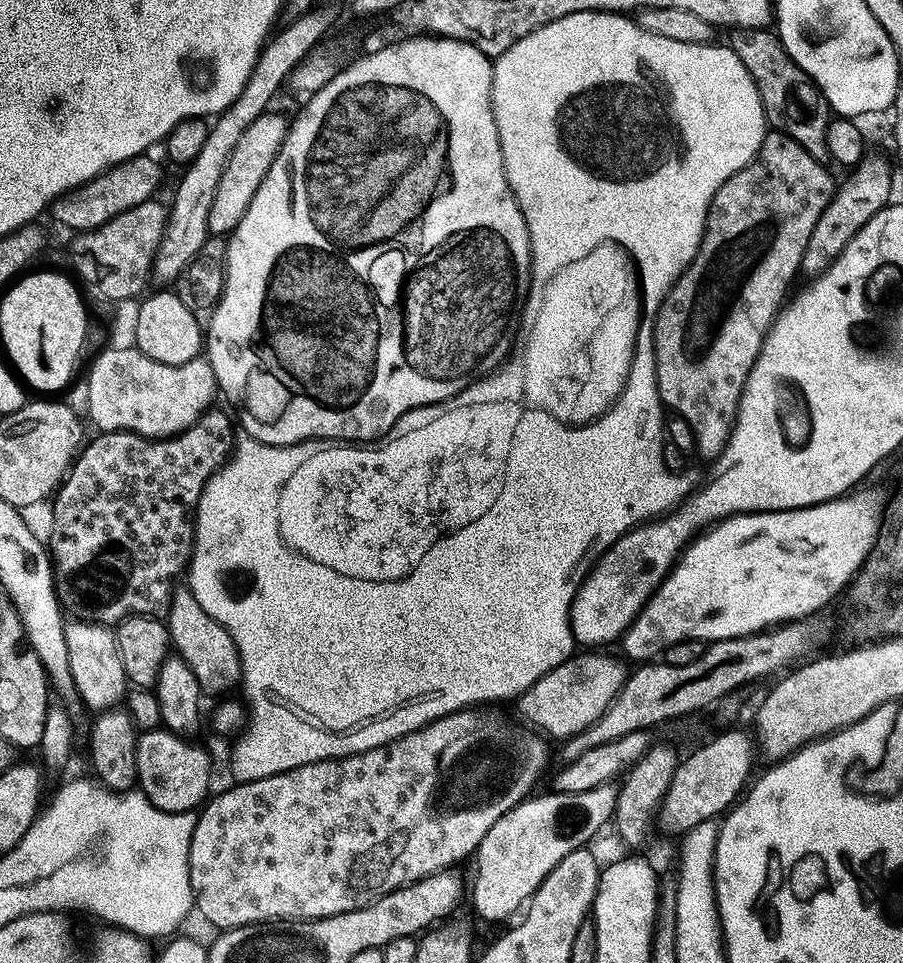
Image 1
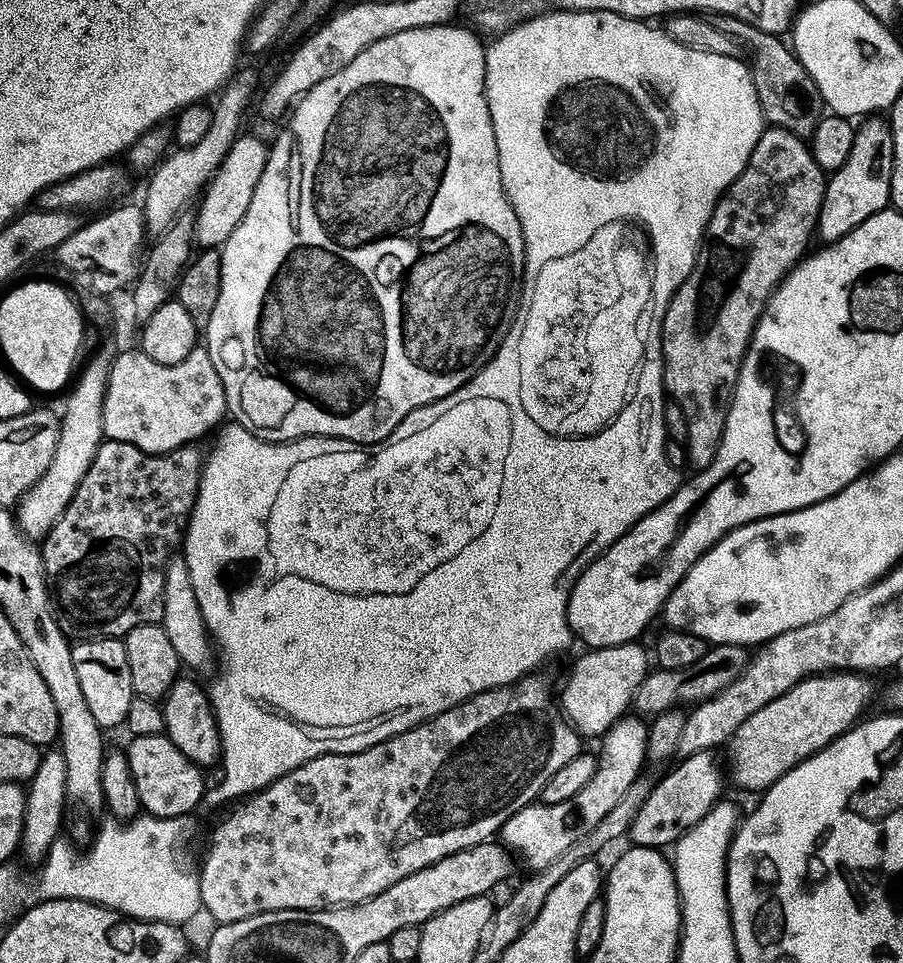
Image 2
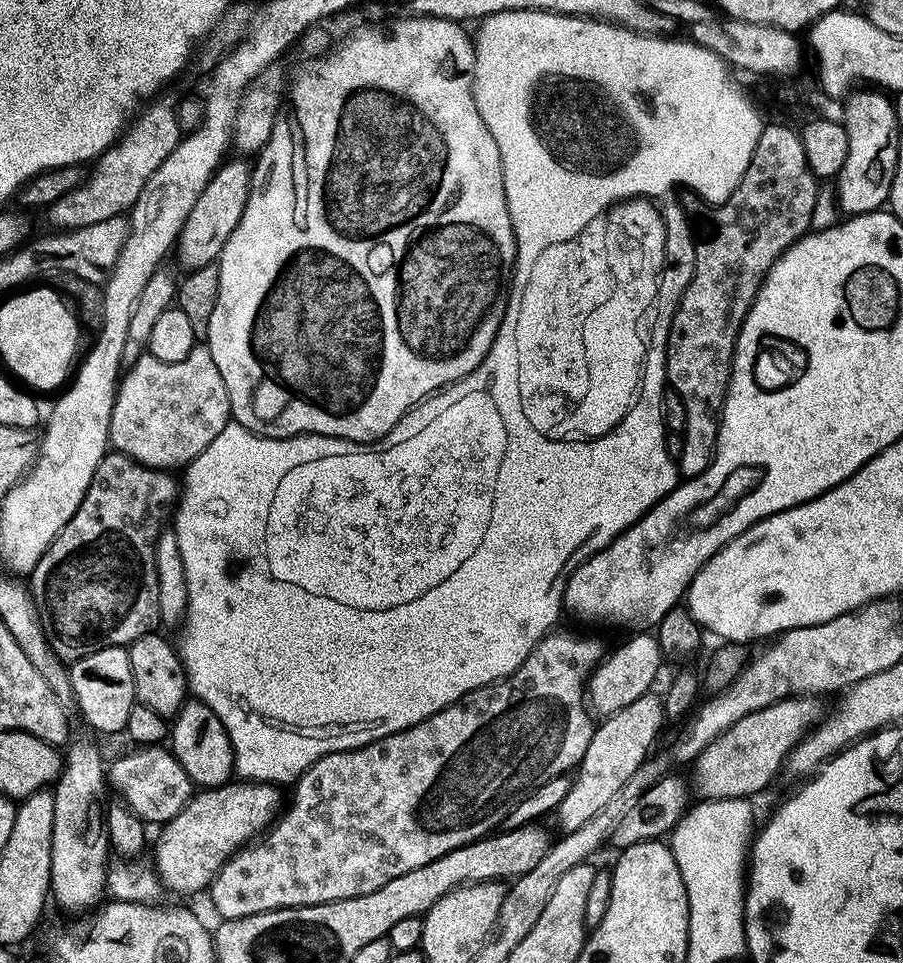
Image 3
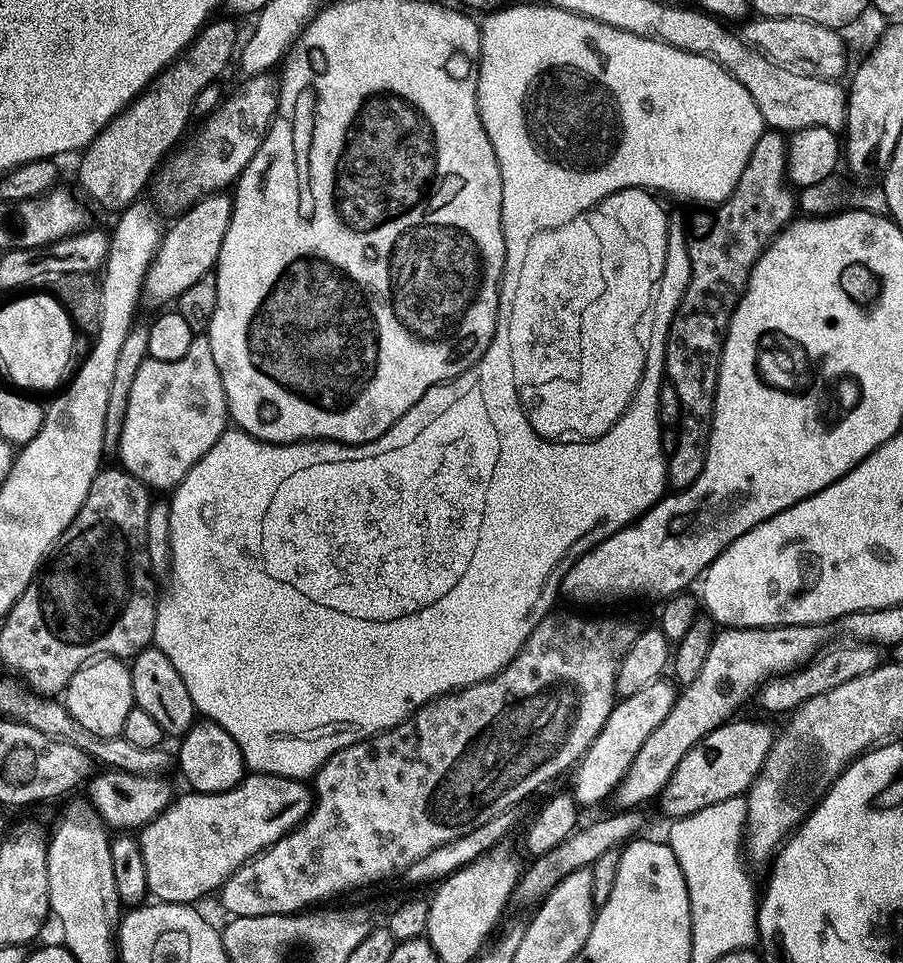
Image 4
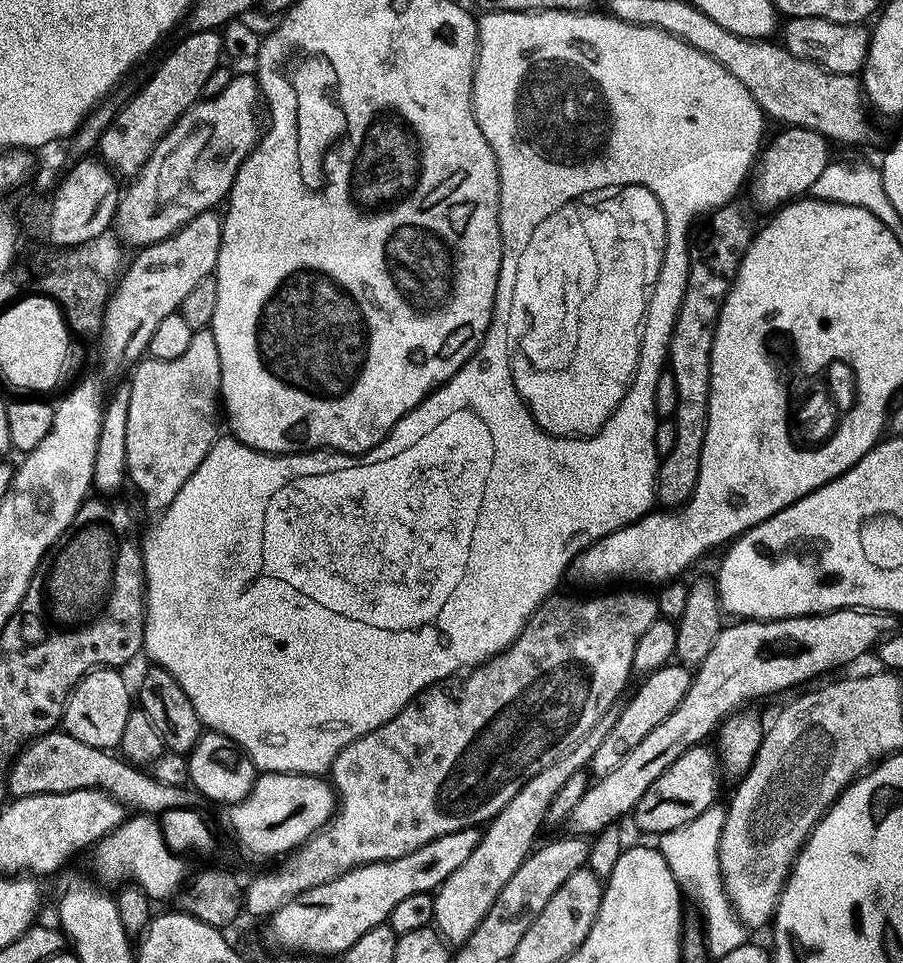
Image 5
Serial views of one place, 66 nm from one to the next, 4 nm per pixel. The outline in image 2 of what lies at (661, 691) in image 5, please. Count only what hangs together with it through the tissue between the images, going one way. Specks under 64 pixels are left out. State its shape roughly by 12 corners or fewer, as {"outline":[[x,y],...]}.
{"outline":[[625,714],[574,798],[528,804],[499,839],[539,870],[585,840],[645,767],[648,724]]}

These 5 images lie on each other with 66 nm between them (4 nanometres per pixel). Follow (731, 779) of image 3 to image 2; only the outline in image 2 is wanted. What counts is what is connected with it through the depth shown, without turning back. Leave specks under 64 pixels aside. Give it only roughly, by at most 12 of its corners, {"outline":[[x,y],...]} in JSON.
{"outline":[[856,671],[808,676],[726,744],[733,782],[763,793],[865,715]]}

